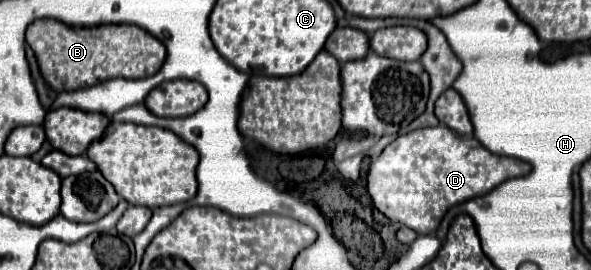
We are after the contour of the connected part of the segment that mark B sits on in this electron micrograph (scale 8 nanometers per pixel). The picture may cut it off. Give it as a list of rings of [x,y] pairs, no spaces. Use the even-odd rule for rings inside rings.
[[[40,19],[28,25],[26,43],[32,47],[40,73],[56,93],[92,87],[106,79],[142,79],[156,75],[166,59],[164,45],[148,31],[136,25],[100,25],[68,27],[60,21]]]

